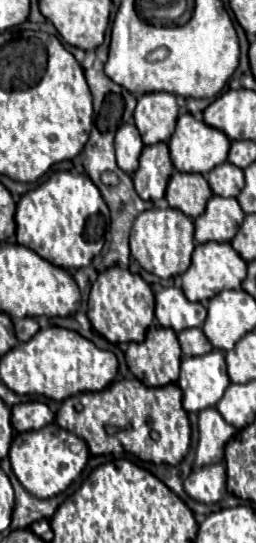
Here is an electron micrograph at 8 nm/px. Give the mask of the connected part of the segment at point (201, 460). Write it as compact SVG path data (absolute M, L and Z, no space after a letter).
M210 407L198 413L198 429L200 441L194 463L198 467L204 467L224 461L224 447L236 435L236 427L226 423L222 415L214 407Z

